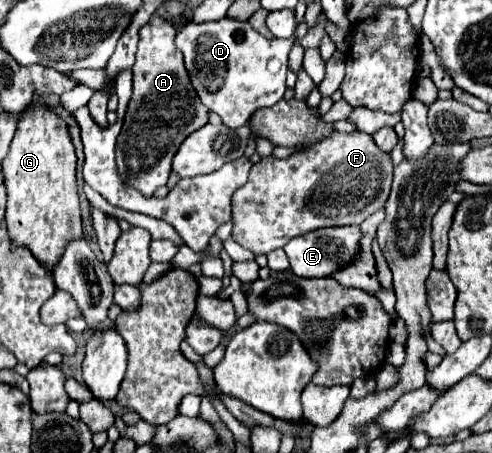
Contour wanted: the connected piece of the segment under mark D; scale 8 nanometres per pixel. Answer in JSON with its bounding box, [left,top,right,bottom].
[175,17,293,129]

